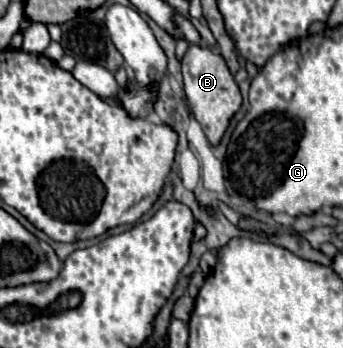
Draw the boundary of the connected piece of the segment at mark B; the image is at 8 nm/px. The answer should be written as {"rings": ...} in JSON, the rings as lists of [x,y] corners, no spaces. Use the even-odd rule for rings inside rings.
{"rings":[[[190,45],[182,59],[182,75],[184,75],[184,95],[188,101],[188,109],[192,111],[194,119],[202,125],[202,131],[206,133],[210,145],[218,145],[224,131],[228,129],[232,115],[240,109],[242,103],[240,89],[234,83],[234,77],[230,75],[226,61],[222,59],[222,55],[212,53],[208,47]]]}

